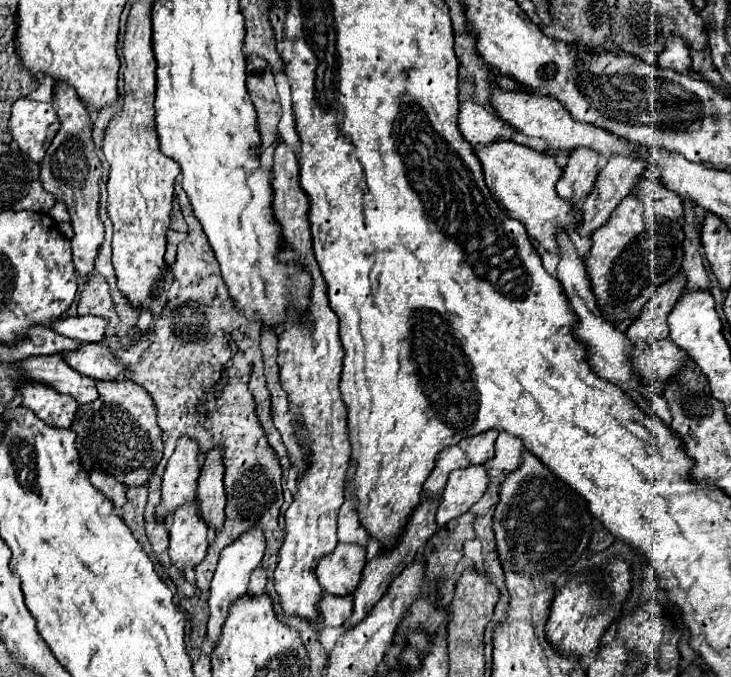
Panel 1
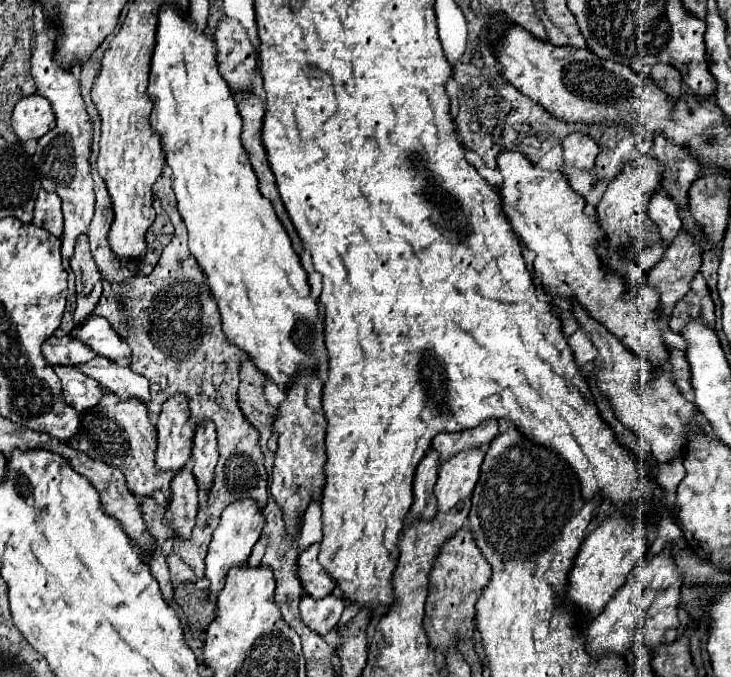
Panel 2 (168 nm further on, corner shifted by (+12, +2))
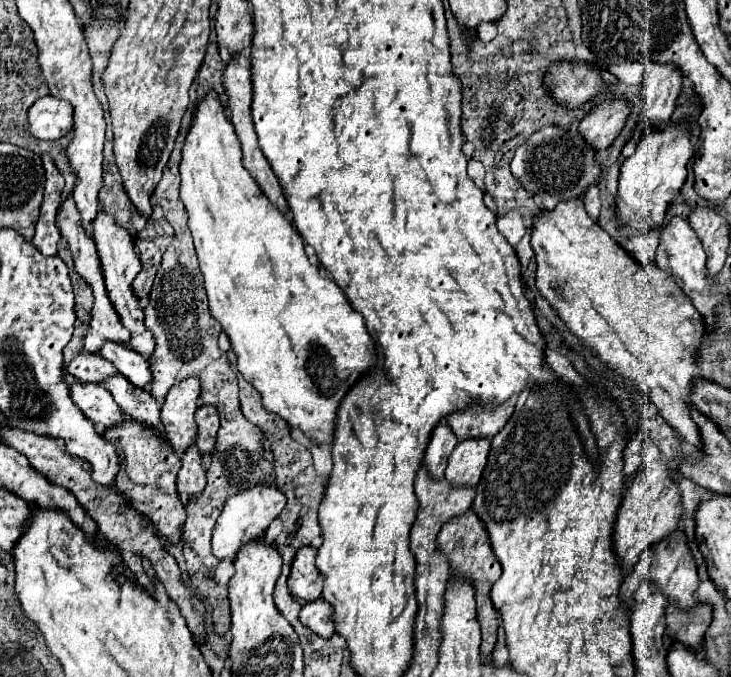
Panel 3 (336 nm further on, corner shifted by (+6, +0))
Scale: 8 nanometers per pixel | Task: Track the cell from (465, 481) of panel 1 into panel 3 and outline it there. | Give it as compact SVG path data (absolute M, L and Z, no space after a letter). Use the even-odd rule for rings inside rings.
M488 439L460 441L448 459L446 481L454 487L476 487L486 467L488 451Z

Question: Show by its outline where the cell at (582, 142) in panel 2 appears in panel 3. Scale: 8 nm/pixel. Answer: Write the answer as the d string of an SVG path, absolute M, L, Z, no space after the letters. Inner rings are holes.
M610 97L606 101L600 101L592 113L588 113L578 127L578 133L594 151L604 151L612 145L620 129L624 127L624 121L630 113L630 105L626 99Z

